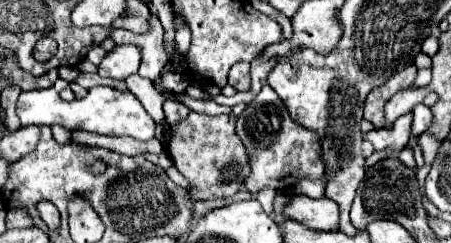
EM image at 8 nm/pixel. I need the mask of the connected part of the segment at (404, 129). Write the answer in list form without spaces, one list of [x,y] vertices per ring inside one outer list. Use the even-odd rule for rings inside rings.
[[[405,114],[391,128],[371,130],[371,132],[363,134],[363,138],[373,142],[377,152],[381,152],[385,148],[393,148],[393,152],[399,154],[403,148],[407,148],[409,134],[411,134],[411,114]]]

